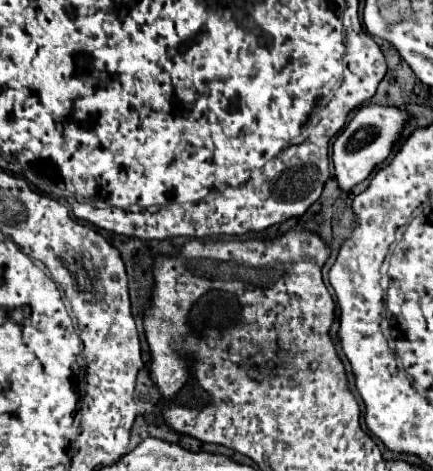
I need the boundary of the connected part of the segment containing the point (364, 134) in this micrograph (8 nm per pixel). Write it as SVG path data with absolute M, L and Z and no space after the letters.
M371 104L371 106L363 106L357 110L353 120L333 142L335 180L341 192L349 192L353 186L363 182L371 174L371 170L389 156L391 146L399 138L407 120L409 120L407 112L403 112L401 108L393 108L393 106L373 106Z

